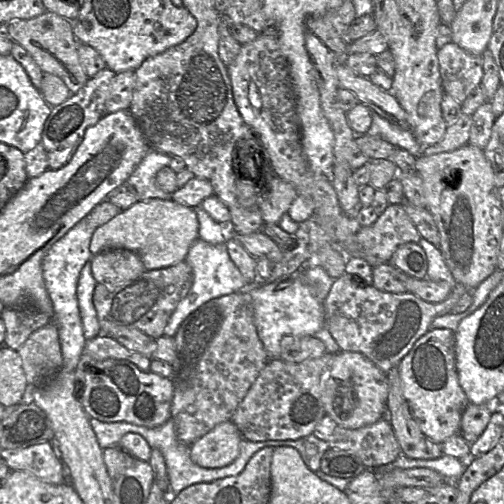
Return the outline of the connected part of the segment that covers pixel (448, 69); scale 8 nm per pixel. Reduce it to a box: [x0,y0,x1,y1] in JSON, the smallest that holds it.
[437,42,484,104]

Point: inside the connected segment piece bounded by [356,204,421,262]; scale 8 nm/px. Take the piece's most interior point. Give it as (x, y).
(393, 227)

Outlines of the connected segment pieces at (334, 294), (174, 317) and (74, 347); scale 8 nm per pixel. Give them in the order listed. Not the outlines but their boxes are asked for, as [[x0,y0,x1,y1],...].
[[324,274,473,374],[164,238,251,337],[42,216,96,370]]

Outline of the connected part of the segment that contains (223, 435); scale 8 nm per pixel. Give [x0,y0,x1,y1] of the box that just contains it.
[190,420,243,468]

